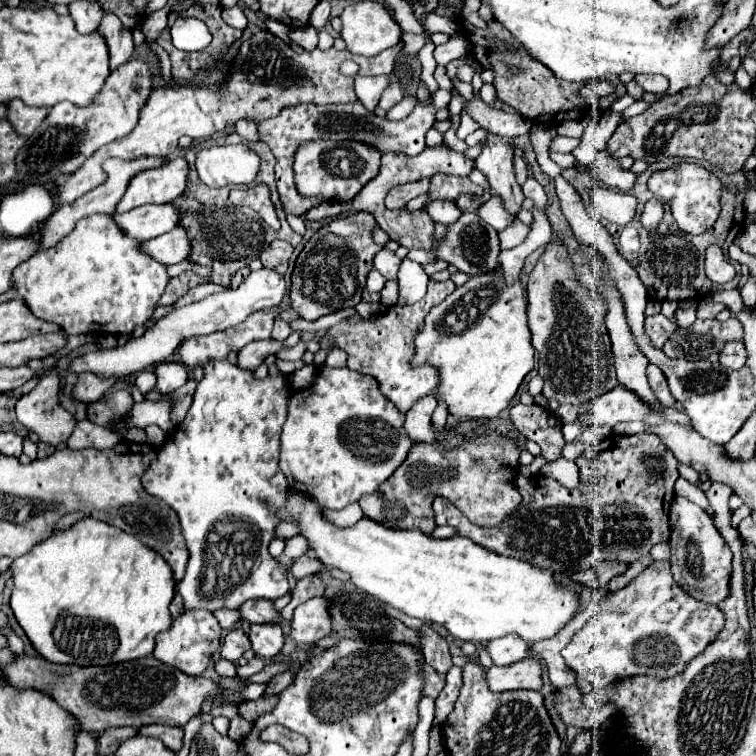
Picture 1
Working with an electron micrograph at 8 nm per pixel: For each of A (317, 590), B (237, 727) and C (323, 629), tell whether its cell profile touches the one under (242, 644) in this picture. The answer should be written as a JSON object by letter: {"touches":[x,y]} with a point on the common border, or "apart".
{"A":"apart","B":"apart","C":"apart"}

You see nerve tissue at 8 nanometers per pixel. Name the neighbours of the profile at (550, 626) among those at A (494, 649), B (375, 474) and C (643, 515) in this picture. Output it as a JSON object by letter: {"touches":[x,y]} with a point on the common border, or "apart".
{"A":{"touches":[513,634]},"B":{"touches":[308,495]},"C":{"touches":[507,556]}}

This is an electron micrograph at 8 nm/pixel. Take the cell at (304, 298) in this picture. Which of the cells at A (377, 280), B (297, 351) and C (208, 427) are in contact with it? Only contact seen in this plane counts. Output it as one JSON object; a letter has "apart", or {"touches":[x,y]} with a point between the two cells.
{"A":{"touches":[366,280]},"B":"apart","C":"apart"}

